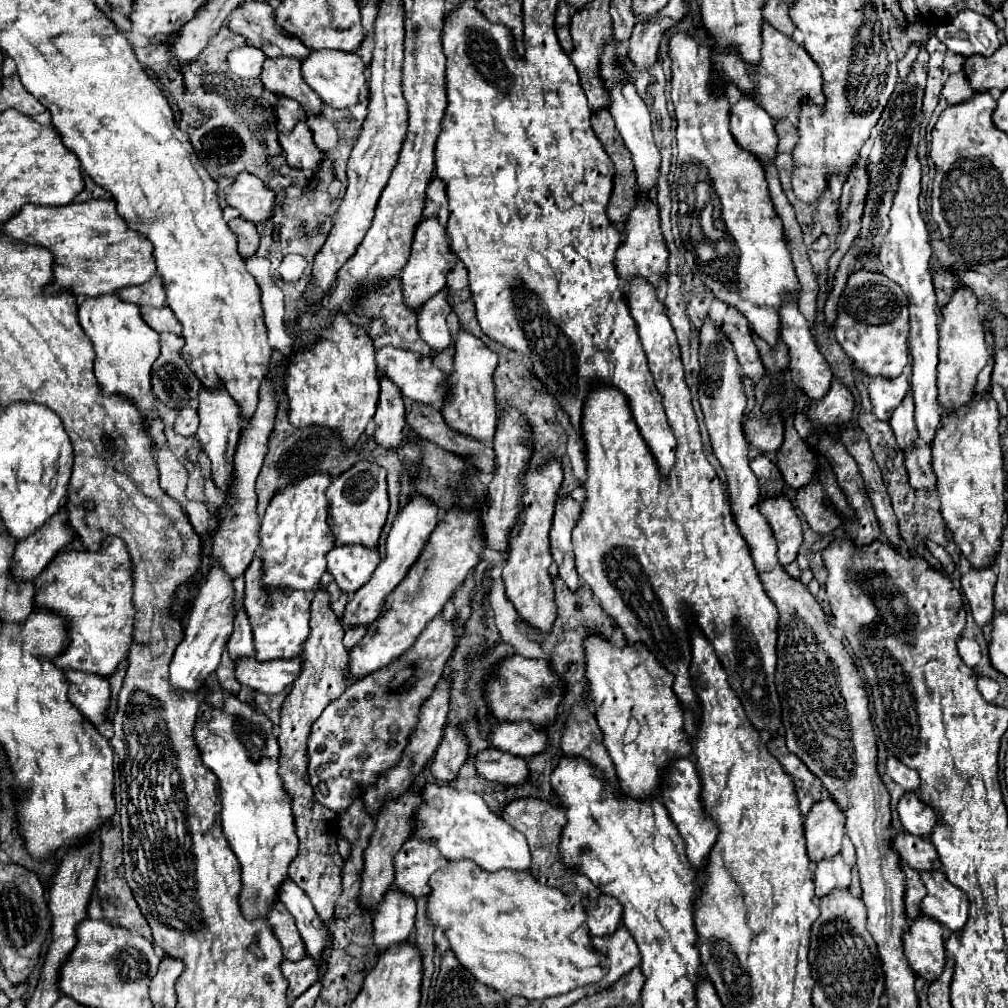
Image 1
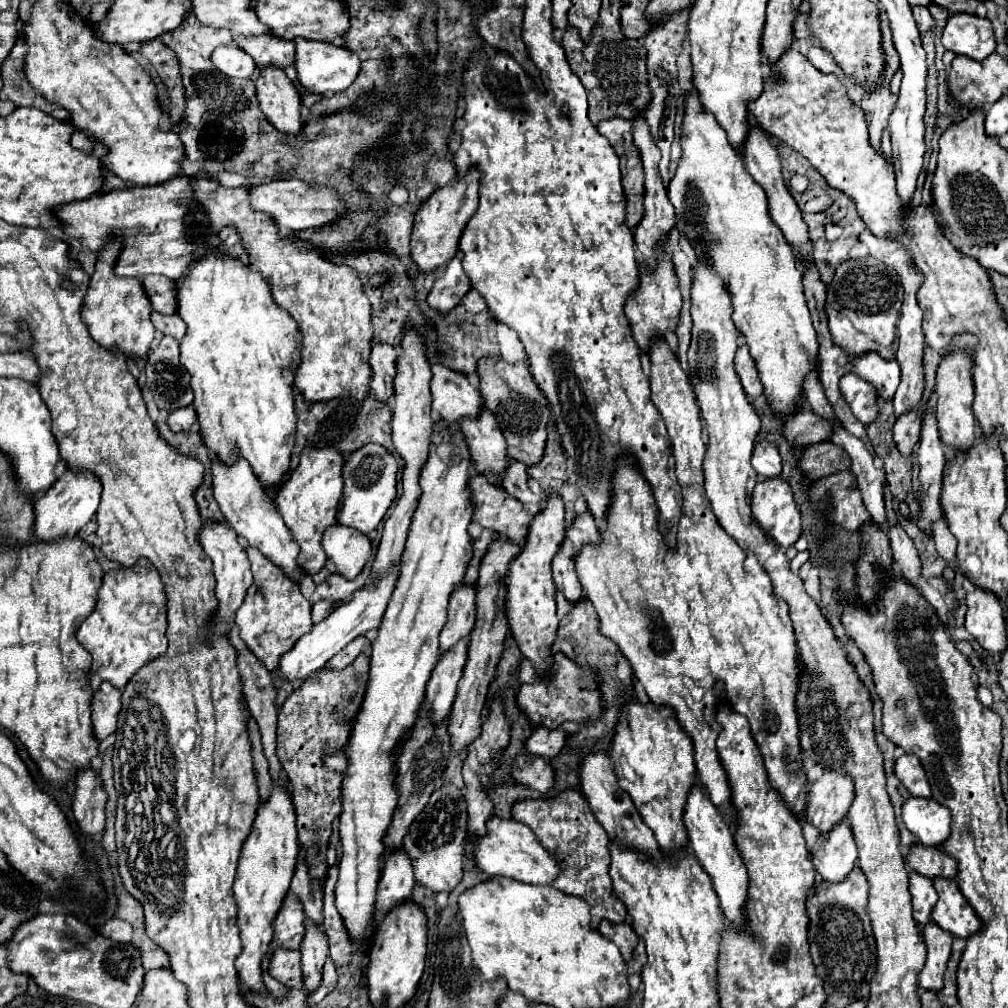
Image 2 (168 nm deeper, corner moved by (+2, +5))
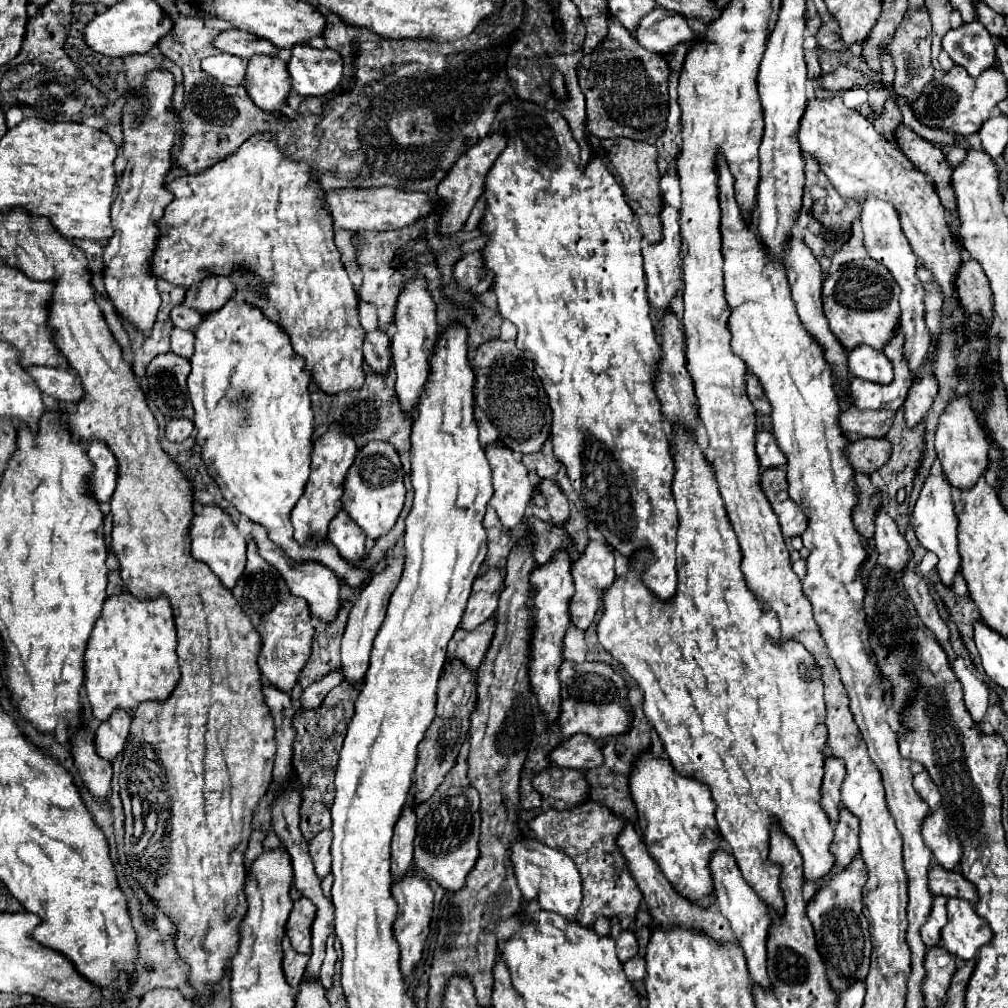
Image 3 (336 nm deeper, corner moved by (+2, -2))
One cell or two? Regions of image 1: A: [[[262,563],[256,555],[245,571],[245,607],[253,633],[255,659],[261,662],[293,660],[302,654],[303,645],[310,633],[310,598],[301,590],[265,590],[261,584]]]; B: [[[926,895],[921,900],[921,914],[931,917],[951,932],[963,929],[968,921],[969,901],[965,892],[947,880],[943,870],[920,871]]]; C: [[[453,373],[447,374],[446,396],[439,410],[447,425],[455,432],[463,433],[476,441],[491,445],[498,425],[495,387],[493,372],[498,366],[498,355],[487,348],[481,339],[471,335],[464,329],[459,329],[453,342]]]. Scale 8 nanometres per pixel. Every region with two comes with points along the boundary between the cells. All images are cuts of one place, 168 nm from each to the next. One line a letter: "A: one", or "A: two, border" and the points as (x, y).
A: one
B: one
C: one

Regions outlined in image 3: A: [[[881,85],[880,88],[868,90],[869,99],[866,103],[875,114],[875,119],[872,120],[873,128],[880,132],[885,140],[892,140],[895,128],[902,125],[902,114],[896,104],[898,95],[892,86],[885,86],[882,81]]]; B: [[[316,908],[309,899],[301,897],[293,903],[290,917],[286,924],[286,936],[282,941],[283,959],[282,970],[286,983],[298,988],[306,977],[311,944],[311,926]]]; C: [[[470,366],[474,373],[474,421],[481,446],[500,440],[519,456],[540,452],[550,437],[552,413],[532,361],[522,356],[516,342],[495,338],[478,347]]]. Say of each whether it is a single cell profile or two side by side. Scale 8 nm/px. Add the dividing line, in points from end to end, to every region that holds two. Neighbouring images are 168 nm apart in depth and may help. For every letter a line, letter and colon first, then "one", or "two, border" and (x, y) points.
A: two, border (895, 94), (884, 104), (881, 112), (875, 115)
B: two, border (286, 936), (290, 945), (295, 950), (309, 954)
C: two, border (474, 402), (488, 416), (500, 439)

